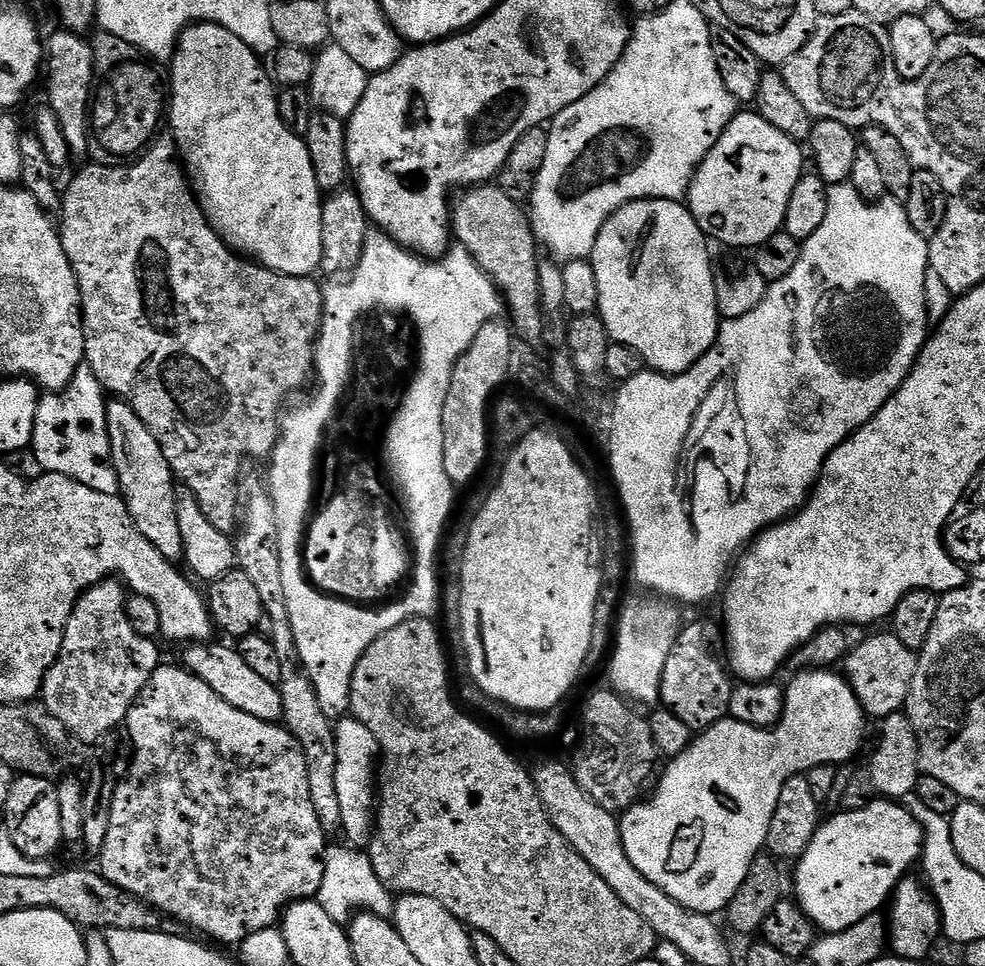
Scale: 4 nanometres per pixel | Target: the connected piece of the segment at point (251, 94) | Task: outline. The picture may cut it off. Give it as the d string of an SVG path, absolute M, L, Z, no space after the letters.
M194 24L180 36L170 67L171 131L187 175L192 179L192 191L214 231L233 252L251 257L264 268L287 276L312 276L322 262L324 200L314 178L308 147L284 125L278 114L278 89L268 77L261 57L222 26Z

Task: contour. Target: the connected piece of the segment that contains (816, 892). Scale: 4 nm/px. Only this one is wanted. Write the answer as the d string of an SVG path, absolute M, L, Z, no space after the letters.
M876 798L862 810L840 810L829 815L821 823L810 846L806 846L799 860L795 861L794 899L804 913L816 923L821 933L844 932L868 916L877 915L891 901L896 887L911 873L908 871L911 870L912 863L921 859L923 846L924 832L916 819L904 809L903 803Z

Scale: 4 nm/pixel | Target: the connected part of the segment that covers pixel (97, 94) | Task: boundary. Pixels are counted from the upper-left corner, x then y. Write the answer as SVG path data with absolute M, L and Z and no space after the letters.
M99 32L90 40L96 63L95 88L90 105L90 132L95 147L91 149L90 156L97 164L120 166L129 158L139 157L153 143L156 127L166 116L166 92L160 89L159 74L151 68L151 63L145 62L144 53L133 41L131 44L123 40L128 39L123 35Z

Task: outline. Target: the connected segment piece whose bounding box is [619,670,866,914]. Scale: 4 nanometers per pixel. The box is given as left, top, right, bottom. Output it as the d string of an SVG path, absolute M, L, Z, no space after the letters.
M817 670L815 672L801 672L791 677L792 685L787 685L784 693L784 713L779 723L773 728L754 728L746 726L746 722L738 722L731 718L720 720L714 726L710 726L705 732L699 733L693 739L692 745L689 746L682 754L671 757L667 761L668 769L665 770L664 776L659 777L654 791L639 804L628 809L619 817L620 833L626 854L630 862L643 874L658 890L662 890L674 902L678 902L684 908L692 912L702 912L705 914L723 913L728 907L728 903L738 893L738 888L746 880L746 874L750 870L751 863L756 856L765 851L768 842L768 831L770 830L770 818L774 818L774 806L778 806L778 794L782 794L782 786L790 782L790 778L803 776L810 770L818 766L843 765L855 761L855 756L859 754L860 747L864 744L864 723L866 717L854 690L848 685L847 679L836 670Z

